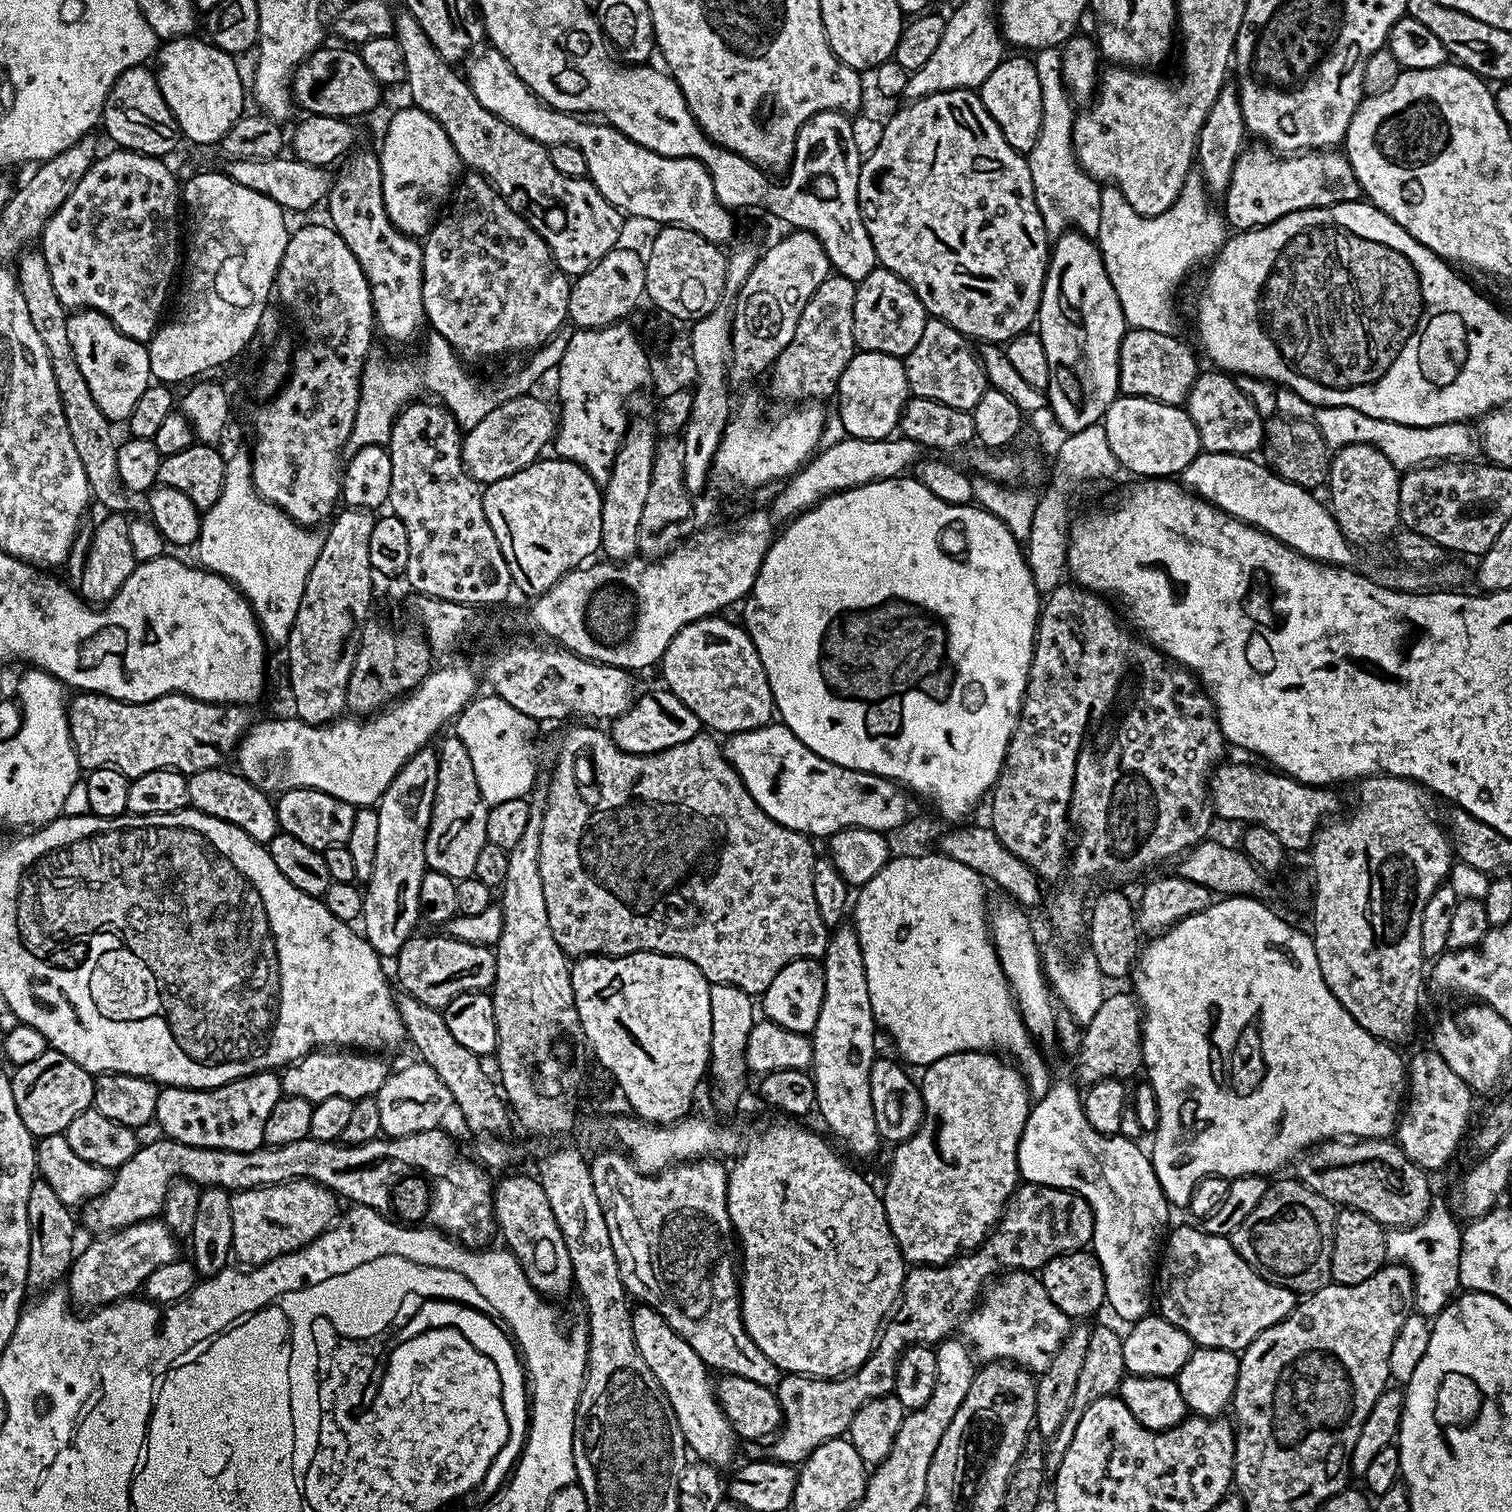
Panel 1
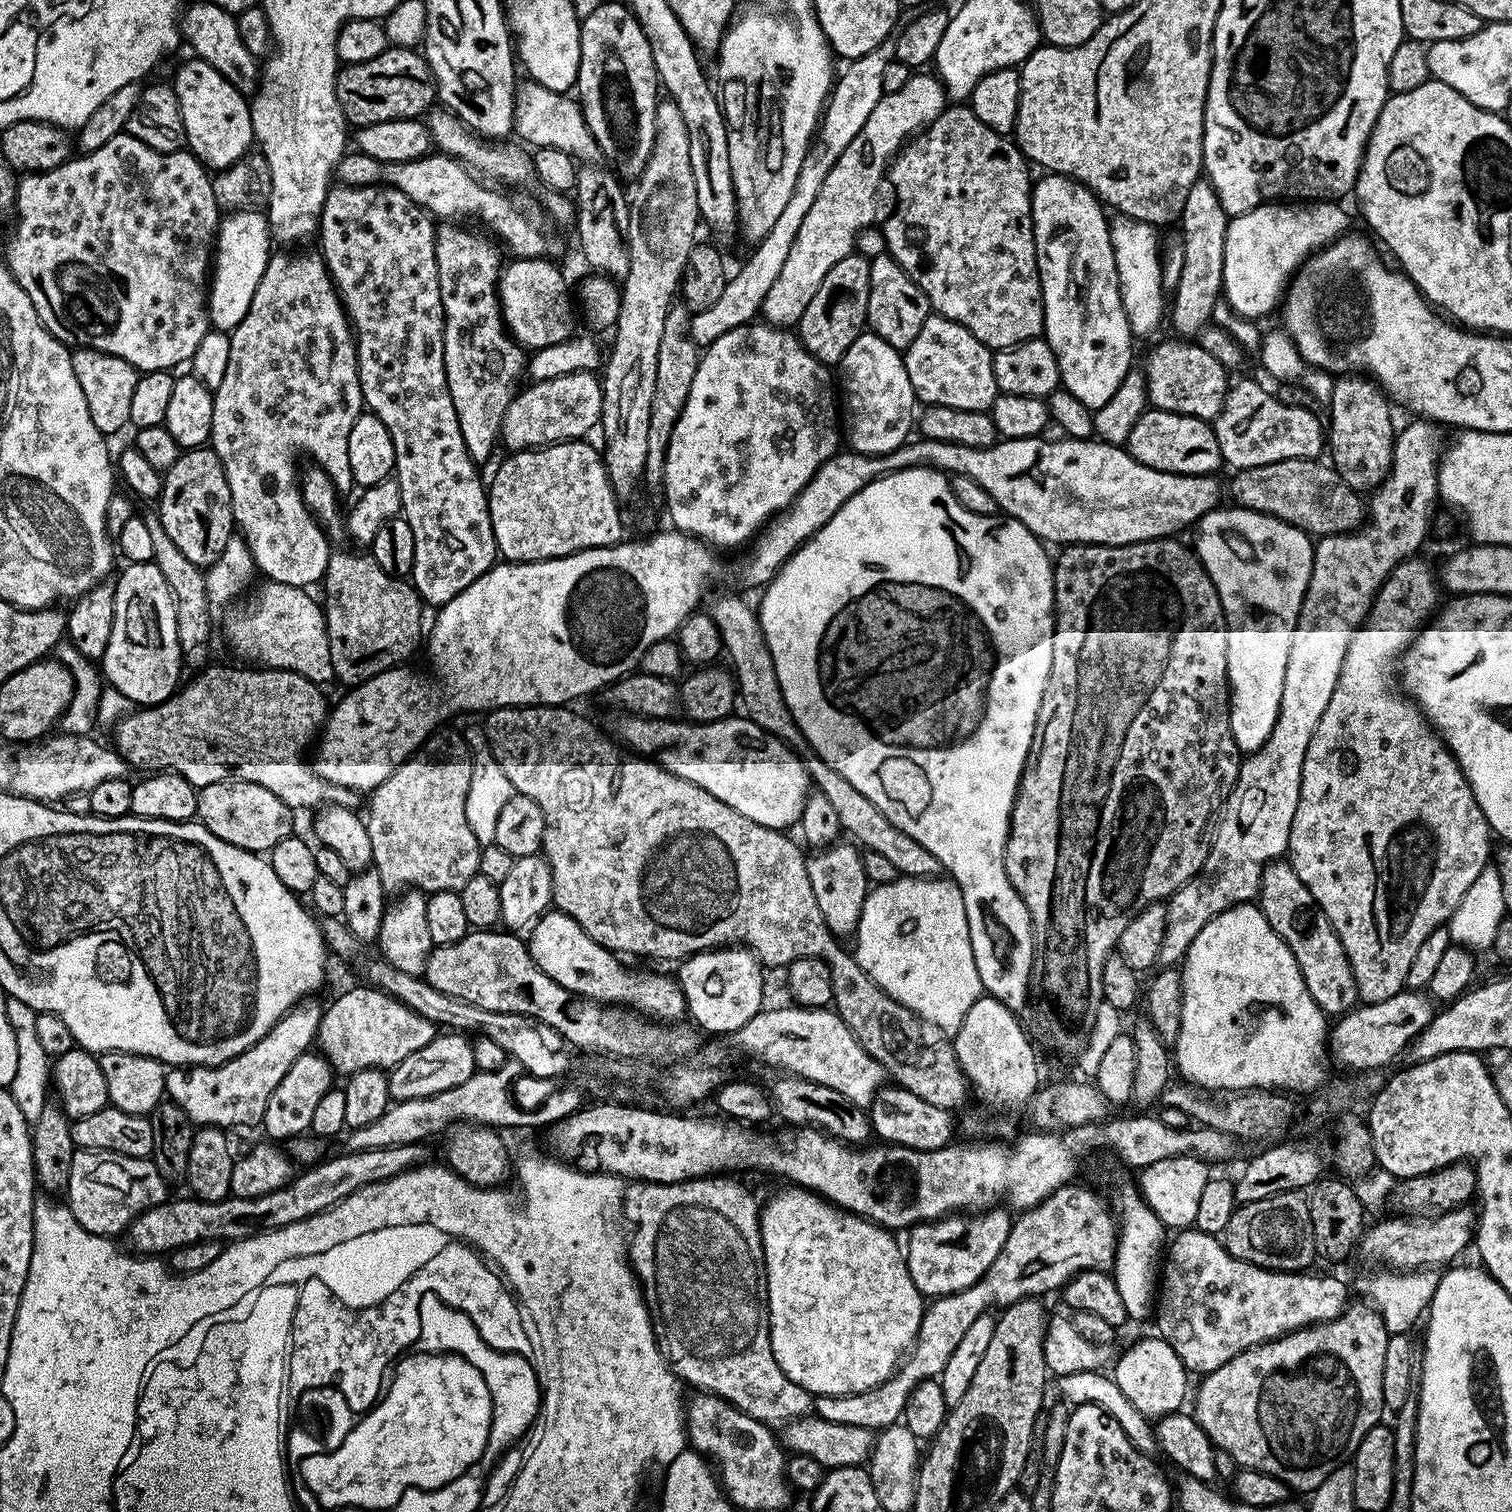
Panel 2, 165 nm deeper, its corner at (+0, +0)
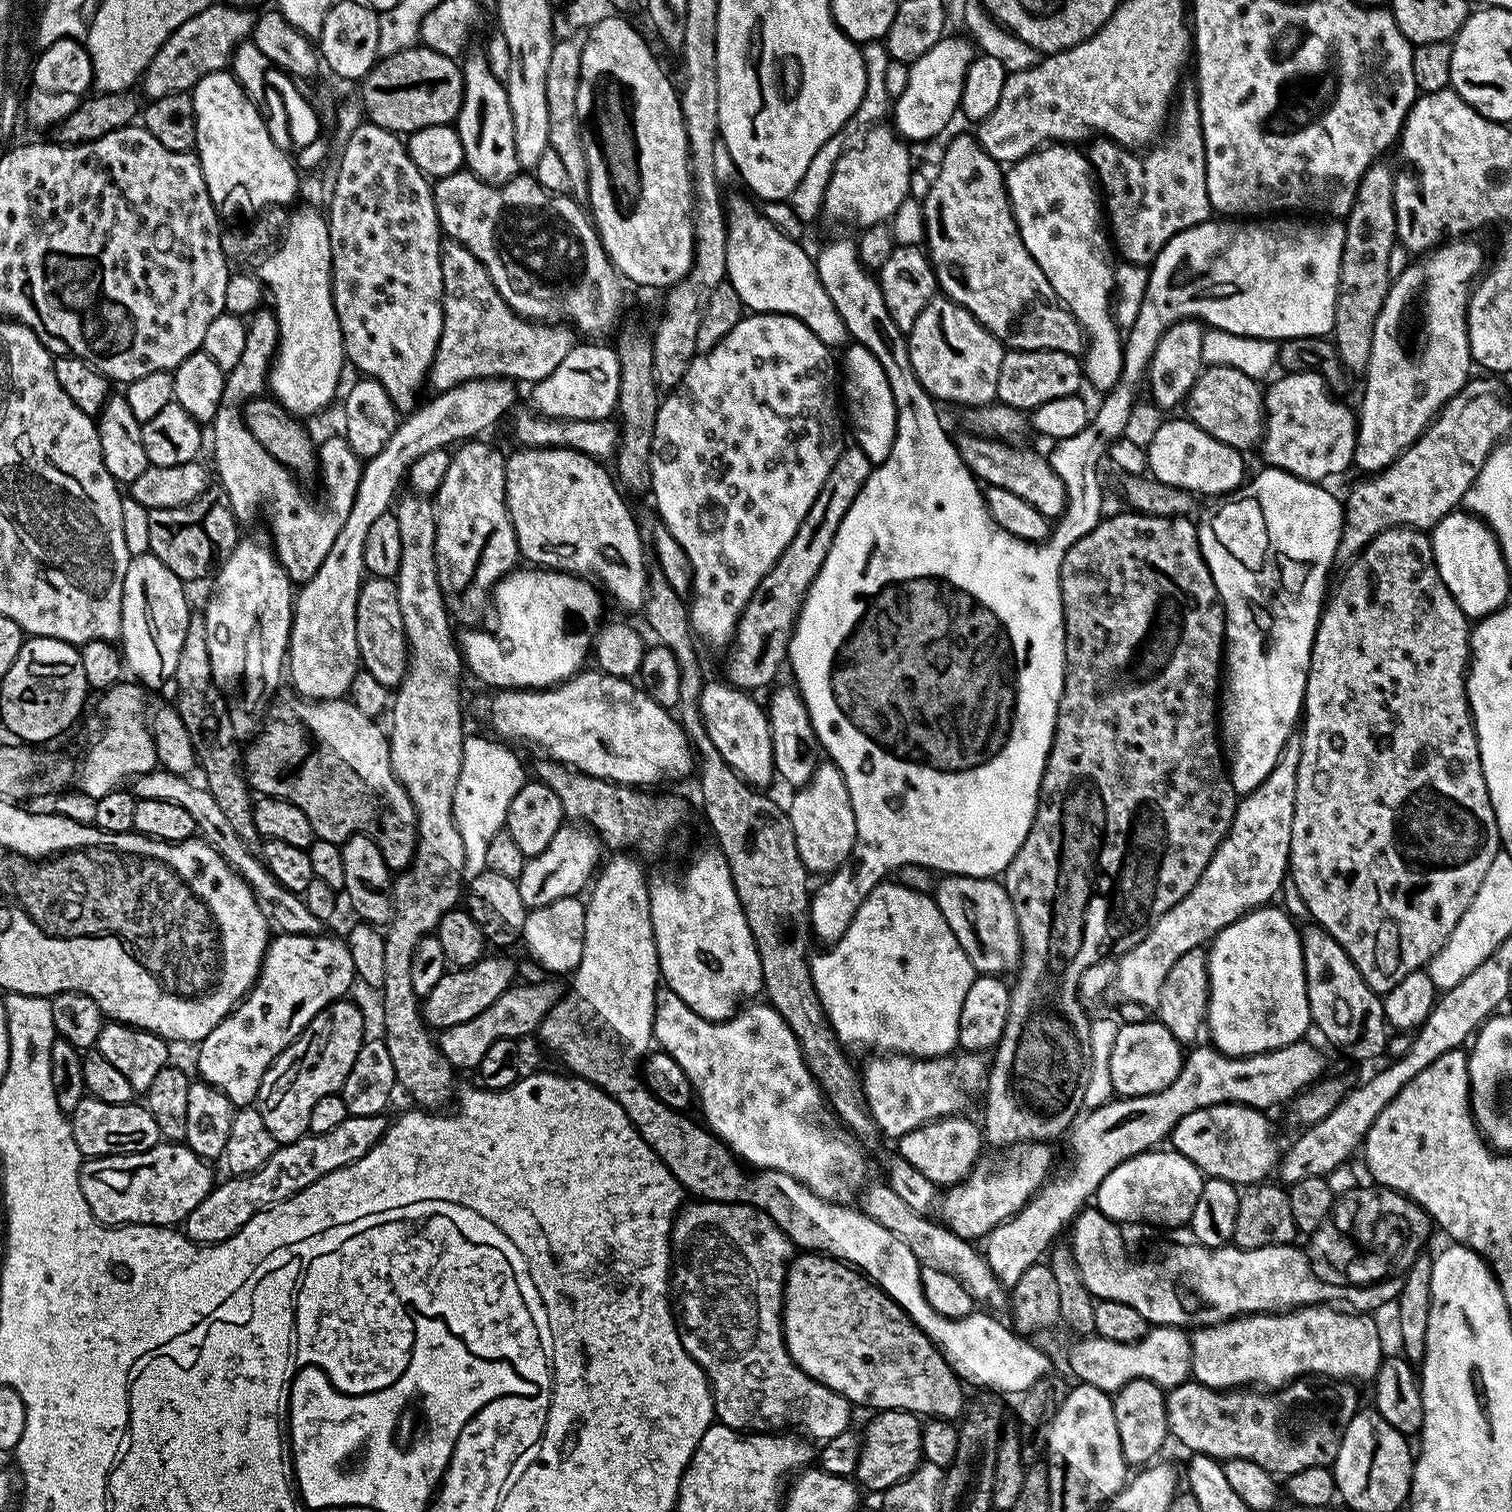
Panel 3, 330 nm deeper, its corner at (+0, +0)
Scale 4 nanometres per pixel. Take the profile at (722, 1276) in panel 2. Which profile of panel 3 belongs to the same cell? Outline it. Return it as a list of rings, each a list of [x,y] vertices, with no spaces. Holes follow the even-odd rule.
[[[692,1202],[689,1206],[681,1207],[677,1217],[672,1222],[672,1270],[670,1273],[670,1299],[674,1305],[675,1315],[678,1317],[676,1329],[680,1335],[682,1346],[698,1366],[706,1374],[708,1384],[712,1388],[712,1407],[714,1416],[719,1423],[730,1426],[745,1433],[767,1432],[780,1434],[785,1430],[801,1428],[813,1441],[823,1442],[834,1438],[838,1434],[849,1431],[848,1419],[854,1412],[853,1405],[847,1398],[822,1386],[814,1378],[810,1378],[790,1358],[788,1347],[784,1341],[784,1276],[788,1273],[788,1265],[794,1256],[794,1245],[776,1223],[762,1210],[752,1207],[751,1204],[717,1204],[715,1202]]]

